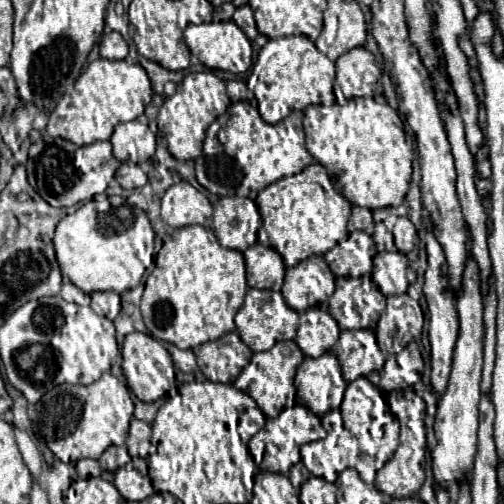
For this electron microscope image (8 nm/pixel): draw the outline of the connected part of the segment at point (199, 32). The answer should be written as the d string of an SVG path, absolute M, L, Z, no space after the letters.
M218 21L218 23L202 23L188 25L184 31L186 45L190 53L200 59L200 63L209 69L222 69L230 73L244 73L252 66L252 45L250 39L240 31L234 21Z

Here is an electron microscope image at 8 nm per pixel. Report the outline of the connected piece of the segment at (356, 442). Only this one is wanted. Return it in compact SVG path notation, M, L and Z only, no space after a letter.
M360 377L348 383L340 409L334 409L321 417L321 423L327 432L324 439L306 443L300 447L301 461L314 476L327 482L336 481L339 473L354 468L364 481L374 481L376 471L394 455L398 447L398 419L384 398L384 393L367 377Z

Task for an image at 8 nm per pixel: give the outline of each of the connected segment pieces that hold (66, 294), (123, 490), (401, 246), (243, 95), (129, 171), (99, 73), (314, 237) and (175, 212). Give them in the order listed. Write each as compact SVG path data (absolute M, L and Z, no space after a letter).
M64 283L60 297L66 301L72 301L72 303L78 303L78 305L90 305L90 295L80 291L74 283Z
M134 457L128 465L116 471L114 485L126 501L142 501L154 493L146 463L140 457Z
M398 217L392 233L394 233L394 243L400 253L410 253L416 247L416 229L408 217Z
M228 81L226 87L228 87L228 95L230 95L232 103L238 103L238 101L252 101L252 99L254 99L252 91L250 91L250 89L246 87L246 83L242 83L242 81Z
M122 163L116 171L116 181L124 187L124 189L138 189L142 185L146 185L146 173L140 169L140 165L134 163Z
M100 57L82 71L78 81L74 83L74 89L58 101L56 109L48 117L46 133L52 137L68 139L74 145L104 141L110 139L118 123L134 121L136 117L140 117L150 99L152 85L142 65L128 61L108 61Z
M311 164L292 177L284 177L268 185L258 193L256 205L262 217L258 242L274 247L288 267L308 259L310 255L324 255L338 245L338 241L348 237L352 205L335 189L331 177L320 164Z
M188 181L172 185L162 197L162 219L170 227L202 225L212 227L212 205L204 193Z

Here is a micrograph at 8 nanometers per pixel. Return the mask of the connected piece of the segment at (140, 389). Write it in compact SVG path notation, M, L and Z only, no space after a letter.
M138 331L126 335L124 347L122 347L122 357L124 357L122 371L124 371L126 383L140 401L154 402L156 399L168 398L177 393L175 368L172 359L170 359L170 353L152 335L138 333Z

